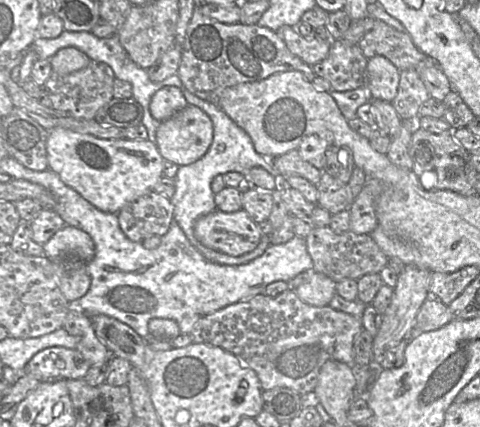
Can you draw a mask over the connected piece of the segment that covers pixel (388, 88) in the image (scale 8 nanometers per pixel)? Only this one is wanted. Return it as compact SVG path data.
M385 57L367 60L366 89L371 99L392 103L397 95L400 71Z

